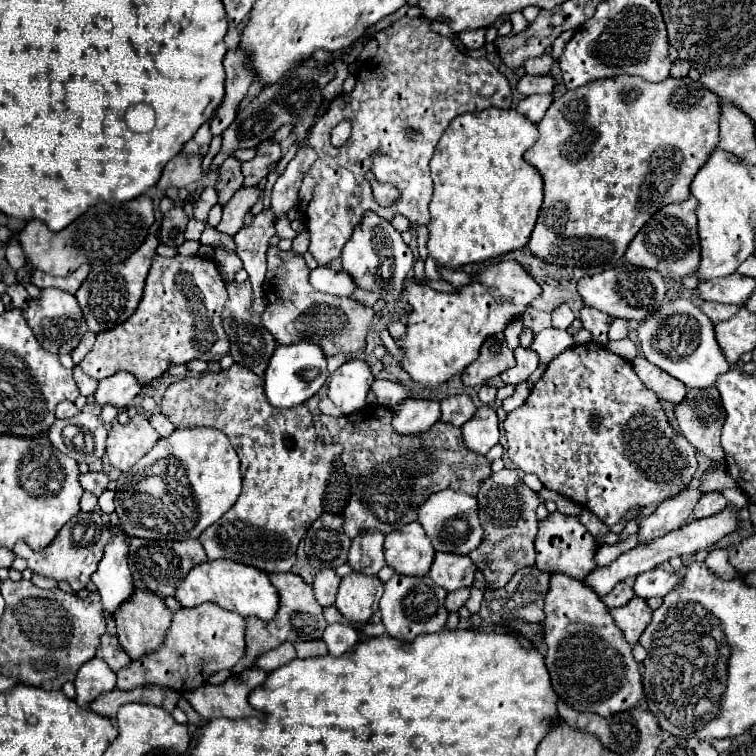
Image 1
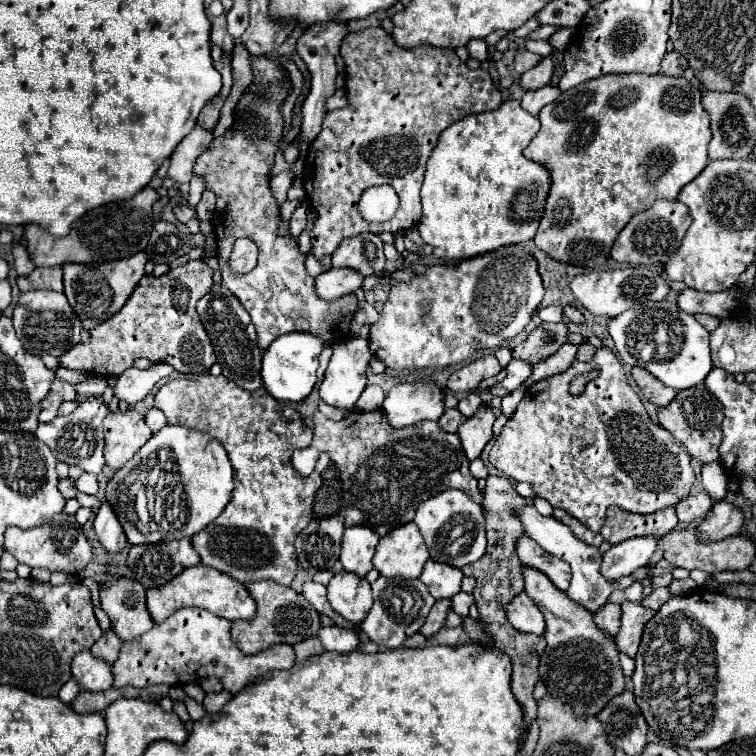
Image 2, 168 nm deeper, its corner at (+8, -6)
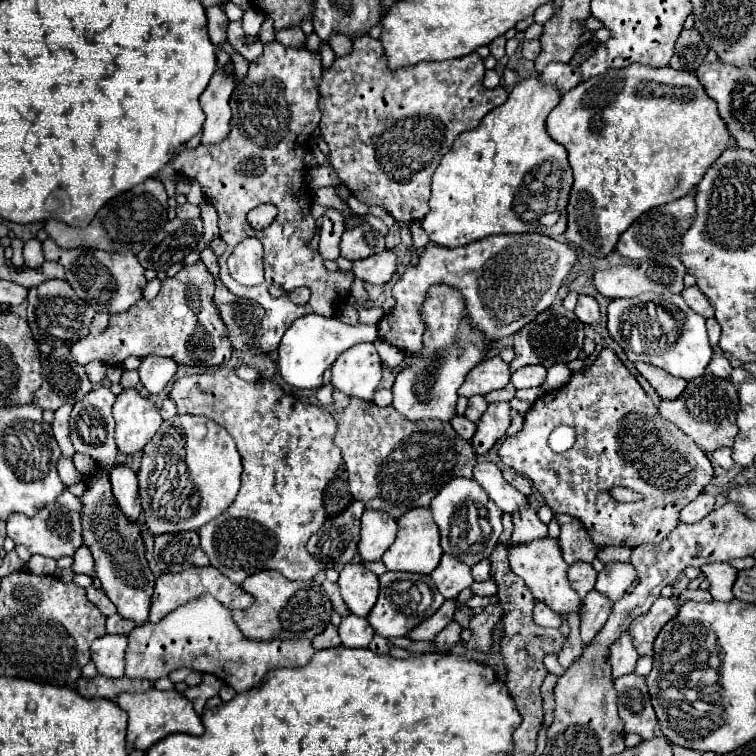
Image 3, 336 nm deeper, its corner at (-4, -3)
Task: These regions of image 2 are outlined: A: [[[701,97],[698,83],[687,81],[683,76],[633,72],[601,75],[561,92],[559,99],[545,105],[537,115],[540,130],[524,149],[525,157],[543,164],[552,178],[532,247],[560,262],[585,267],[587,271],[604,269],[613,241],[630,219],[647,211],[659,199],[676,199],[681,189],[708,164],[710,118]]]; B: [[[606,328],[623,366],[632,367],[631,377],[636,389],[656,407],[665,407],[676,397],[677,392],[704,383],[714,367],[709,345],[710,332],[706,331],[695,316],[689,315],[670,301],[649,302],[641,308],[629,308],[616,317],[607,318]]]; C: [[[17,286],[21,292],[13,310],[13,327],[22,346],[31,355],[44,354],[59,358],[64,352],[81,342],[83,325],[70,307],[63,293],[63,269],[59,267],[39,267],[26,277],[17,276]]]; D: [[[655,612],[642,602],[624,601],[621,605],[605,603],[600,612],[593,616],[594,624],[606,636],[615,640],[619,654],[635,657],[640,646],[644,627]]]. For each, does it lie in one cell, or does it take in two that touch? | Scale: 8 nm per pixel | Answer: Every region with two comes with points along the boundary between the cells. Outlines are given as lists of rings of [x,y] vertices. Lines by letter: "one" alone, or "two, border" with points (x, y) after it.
A: one
B: two, border (632, 367), (643, 367), (665, 385), (671, 386), (677, 391)
C: two, border (21, 292), (33, 288), (45, 288), (62, 292)
D: two, border (621, 605), (620, 623), (615, 639)

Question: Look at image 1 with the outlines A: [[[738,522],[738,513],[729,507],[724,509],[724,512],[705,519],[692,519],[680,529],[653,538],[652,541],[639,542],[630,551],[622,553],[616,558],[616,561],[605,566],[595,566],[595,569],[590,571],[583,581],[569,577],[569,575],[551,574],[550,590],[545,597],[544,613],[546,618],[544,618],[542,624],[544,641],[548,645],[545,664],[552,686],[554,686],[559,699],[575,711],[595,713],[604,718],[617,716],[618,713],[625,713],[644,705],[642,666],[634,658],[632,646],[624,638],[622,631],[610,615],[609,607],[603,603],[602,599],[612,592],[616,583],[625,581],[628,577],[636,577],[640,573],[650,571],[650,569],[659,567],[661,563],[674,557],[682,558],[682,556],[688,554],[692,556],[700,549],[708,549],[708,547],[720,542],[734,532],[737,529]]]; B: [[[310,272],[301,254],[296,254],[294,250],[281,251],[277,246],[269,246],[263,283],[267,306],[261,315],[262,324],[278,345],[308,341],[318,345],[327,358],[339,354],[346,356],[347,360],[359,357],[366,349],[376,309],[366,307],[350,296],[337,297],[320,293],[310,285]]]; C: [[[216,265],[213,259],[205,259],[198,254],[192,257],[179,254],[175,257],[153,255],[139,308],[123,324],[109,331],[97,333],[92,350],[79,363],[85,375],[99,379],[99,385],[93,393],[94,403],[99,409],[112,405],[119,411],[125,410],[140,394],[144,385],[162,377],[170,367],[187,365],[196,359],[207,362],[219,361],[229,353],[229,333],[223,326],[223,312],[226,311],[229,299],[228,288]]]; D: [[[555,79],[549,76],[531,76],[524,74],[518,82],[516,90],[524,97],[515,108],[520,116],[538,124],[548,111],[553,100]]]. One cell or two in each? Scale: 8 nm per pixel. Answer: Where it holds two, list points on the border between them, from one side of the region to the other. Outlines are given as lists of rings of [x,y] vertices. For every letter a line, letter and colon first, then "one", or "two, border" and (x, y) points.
A: two, border (582, 582), (589, 586), (601, 599)
B: one
C: two, border (99, 379), (116, 372), (126, 371), (143, 385)
D: two, border (551, 95), (549, 93), (543, 95), (536, 94), (524, 98)

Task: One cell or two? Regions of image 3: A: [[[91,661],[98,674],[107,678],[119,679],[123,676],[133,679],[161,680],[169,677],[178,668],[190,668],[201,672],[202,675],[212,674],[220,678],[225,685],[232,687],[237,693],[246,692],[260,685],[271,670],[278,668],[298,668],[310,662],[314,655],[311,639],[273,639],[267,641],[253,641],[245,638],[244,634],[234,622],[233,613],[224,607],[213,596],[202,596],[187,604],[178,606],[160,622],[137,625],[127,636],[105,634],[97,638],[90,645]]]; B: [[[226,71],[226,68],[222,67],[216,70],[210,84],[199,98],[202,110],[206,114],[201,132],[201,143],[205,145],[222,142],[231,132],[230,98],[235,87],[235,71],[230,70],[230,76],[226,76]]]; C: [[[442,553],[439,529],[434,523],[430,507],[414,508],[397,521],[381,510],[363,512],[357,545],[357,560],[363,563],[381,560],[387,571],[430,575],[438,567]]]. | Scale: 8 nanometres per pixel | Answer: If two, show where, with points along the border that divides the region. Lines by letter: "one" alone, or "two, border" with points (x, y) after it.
A: two, border (127, 636), (127, 643), (124, 649), (125, 674)
B: one
C: two, border (397, 521), (394, 539), (383, 552), (381, 559)

